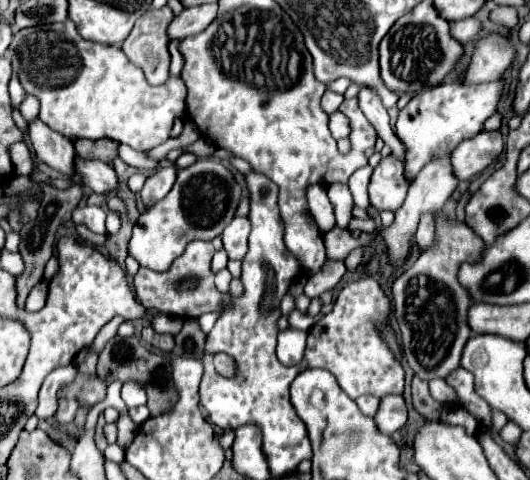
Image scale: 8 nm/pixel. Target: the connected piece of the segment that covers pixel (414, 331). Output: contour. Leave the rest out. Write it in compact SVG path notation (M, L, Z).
M442 211L432 213L436 221L436 241L430 249L414 261L414 265L404 271L392 285L396 321L400 327L404 357L412 371L430 381L434 377L446 377L460 365L462 349L472 337L466 323L466 313L470 307L470 297L466 289L456 279L460 263L474 263L480 259L486 245L480 237L474 237L472 229L458 219L446 217Z

